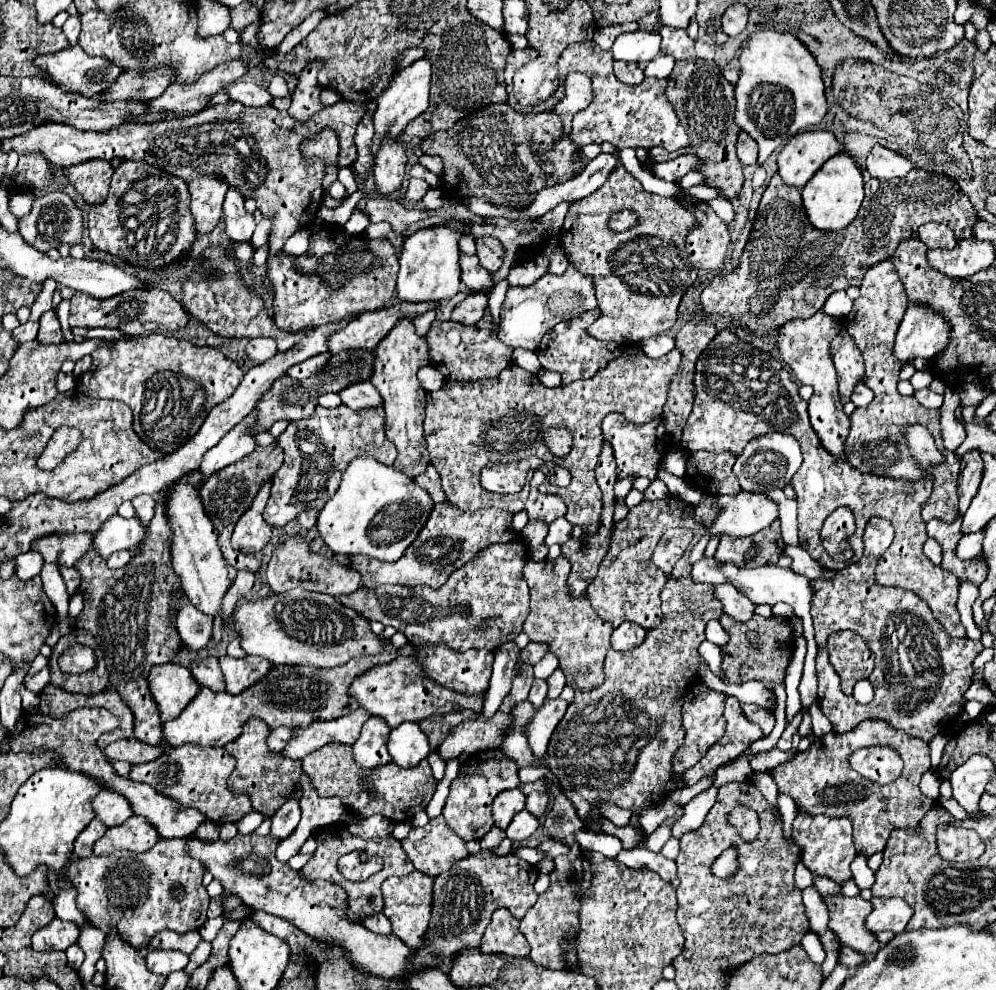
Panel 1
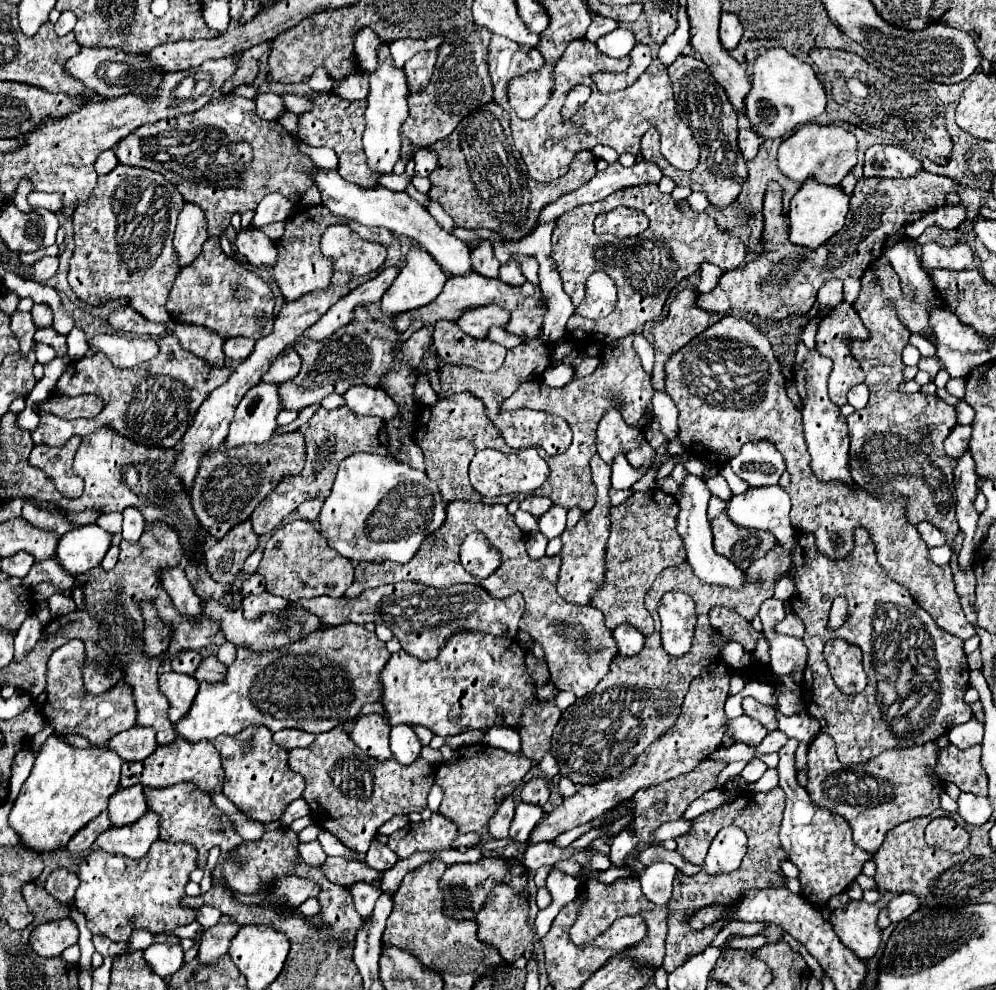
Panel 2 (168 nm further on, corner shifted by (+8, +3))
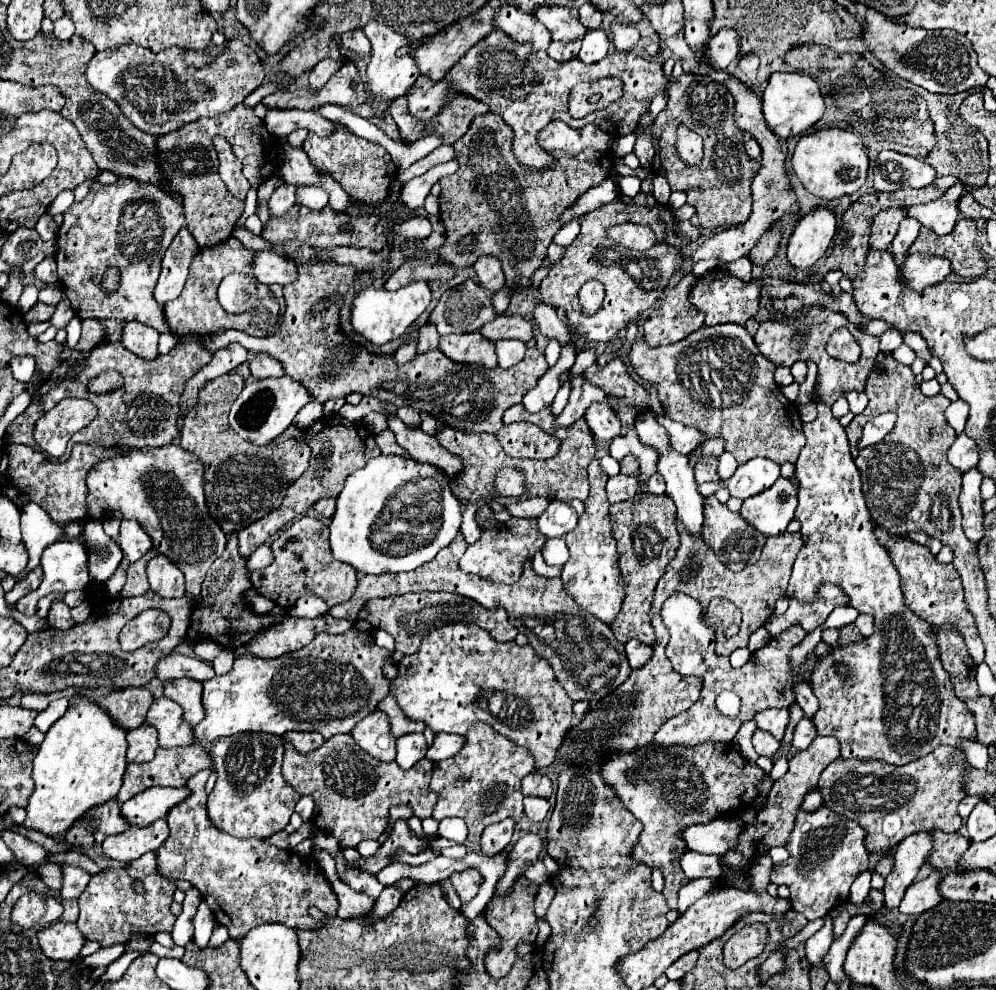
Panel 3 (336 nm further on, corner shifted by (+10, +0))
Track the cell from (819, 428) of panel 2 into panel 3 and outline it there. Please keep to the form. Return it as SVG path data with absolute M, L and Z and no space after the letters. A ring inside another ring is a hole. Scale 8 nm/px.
M818 381L812 393L812 399L818 409L818 417L812 423L802 425L806 435L806 445L800 451L796 473L794 473L800 485L796 519L802 525L800 533L804 545L800 547L800 553L794 561L788 595L798 601L814 601L818 589L824 583L834 583L850 597L852 607L856 607L860 613L874 617L876 633L864 637L862 641L848 643L846 647L834 649L824 643L816 645L814 649L816 665L810 671L810 685L820 701L820 707L812 717L812 721L818 729L818 735L832 735L838 739L840 757L844 759L882 759L890 765L904 765L928 755L938 745L958 747L960 737L976 739L976 727L974 727L972 713L964 707L960 699L956 699L950 683L950 675L944 671L940 663L940 651L932 625L920 619L904 605L898 571L894 569L890 555L884 551L884 547L880 547L880 543L874 537L874 529L872 529L874 523L864 503L860 471L850 457L846 431L832 415L830 407L820 399L816 387ZM834 659L842 659L852 667L852 679L836 679L832 667ZM914 689L918 689L918 699L912 699Z

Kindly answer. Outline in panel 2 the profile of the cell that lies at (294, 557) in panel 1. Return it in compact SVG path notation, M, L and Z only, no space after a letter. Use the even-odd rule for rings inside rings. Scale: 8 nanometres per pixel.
M278 528L264 548L258 574L266 578L266 590L270 594L296 602L300 598L344 596L354 580L354 566L348 558L334 552L326 544L326 538L282 538L282 528Z

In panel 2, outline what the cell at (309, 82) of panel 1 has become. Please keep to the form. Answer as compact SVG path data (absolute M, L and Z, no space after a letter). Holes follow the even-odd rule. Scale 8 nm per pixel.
M316 94L312 96L314 100L314 108L312 112L300 114L300 138L308 144L308 146L326 146L336 150L338 154L338 172L344 180L358 184L362 188L376 188L378 186L378 178L382 174L370 172L368 164L366 164L366 154L362 152L362 134L364 134L364 110L366 110L366 100L342 100L334 94Z

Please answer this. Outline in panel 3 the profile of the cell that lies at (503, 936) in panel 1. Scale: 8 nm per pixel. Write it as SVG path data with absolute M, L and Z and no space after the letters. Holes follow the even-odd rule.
M520 877L514 881L512 885L512 891L506 895L506 897L500 897L500 895L494 895L490 899L490 903L486 905L484 909L484 915L486 915L486 921L488 925L500 935L502 939L502 949L500 951L494 951L490 955L490 963L494 965L494 969L498 969L500 973L508 973L512 963L516 961L516 945L520 941L524 943L534 943L536 941L536 935L538 935L538 927L536 927L536 915L534 915L534 897L536 897L536 891L538 891L538 885L534 883L528 883L528 879Z

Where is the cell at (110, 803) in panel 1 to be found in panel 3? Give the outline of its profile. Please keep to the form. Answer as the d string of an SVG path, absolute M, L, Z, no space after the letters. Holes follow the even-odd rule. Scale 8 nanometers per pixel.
M152 787L142 791L140 795L134 795L132 799L124 801L120 805L122 817L128 821L128 825L146 827L156 819L164 819L166 813L188 797L188 789L172 789L172 787Z

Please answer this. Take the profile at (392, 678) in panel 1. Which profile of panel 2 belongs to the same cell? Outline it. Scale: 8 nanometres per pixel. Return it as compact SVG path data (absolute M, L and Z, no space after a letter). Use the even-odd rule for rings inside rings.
M456 632L444 646L438 658L422 662L408 652L400 650L392 654L382 676L384 694L380 702L386 708L386 718L390 726L396 724L422 724L438 736L454 736L468 730L488 730L494 726L496 718L504 718L504 726L514 728L520 734L522 752L532 760L540 762L550 750L552 730L560 720L562 710L556 706L558 688L550 680L550 672L544 660L536 658L528 648L520 646L518 640L508 636L486 636L482 632Z

